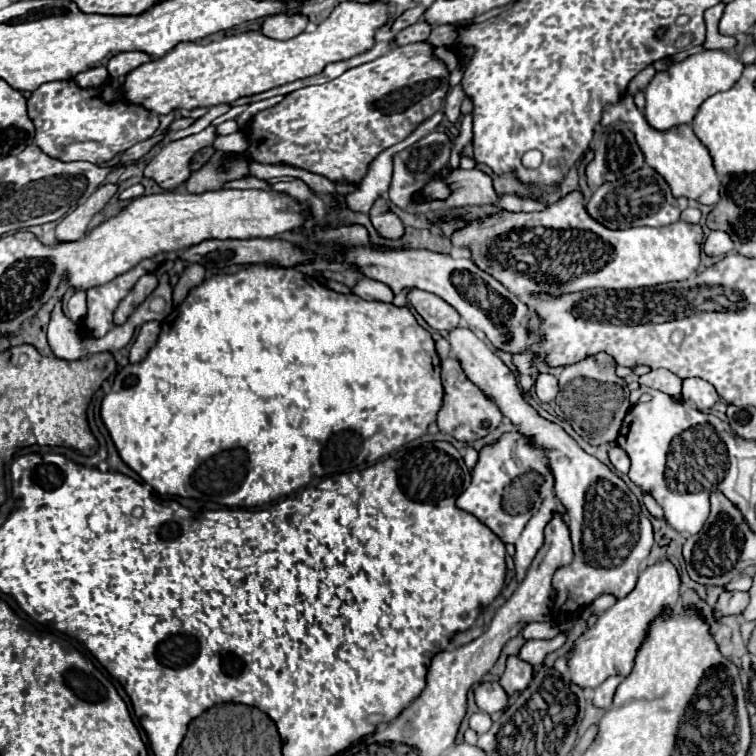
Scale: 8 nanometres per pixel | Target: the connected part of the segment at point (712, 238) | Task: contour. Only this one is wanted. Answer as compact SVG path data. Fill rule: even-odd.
M712 230L704 242L704 252L712 258L722 258L732 250L734 250L734 242L726 232L720 232L720 230Z

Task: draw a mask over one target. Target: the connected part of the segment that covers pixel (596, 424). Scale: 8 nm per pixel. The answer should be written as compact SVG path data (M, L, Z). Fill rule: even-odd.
M596 354L564 368L560 374L560 394L556 398L556 406L560 416L572 424L576 434L592 446L602 446L616 440L622 420L630 408L628 394L630 390L626 382L614 374L612 356Z

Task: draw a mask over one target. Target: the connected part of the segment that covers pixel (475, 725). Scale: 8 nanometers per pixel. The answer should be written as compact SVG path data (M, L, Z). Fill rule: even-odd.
M486 712L472 714L472 718L470 718L470 728L472 728L472 730L476 730L478 734L488 732L488 730L490 730L490 726L492 726L492 718L490 718L490 714L486 714Z

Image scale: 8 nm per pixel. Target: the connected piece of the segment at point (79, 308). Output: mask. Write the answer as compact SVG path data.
M79 291L70 298L68 302L68 318L74 322L74 324L80 324L82 318L87 314L87 303L85 291Z

